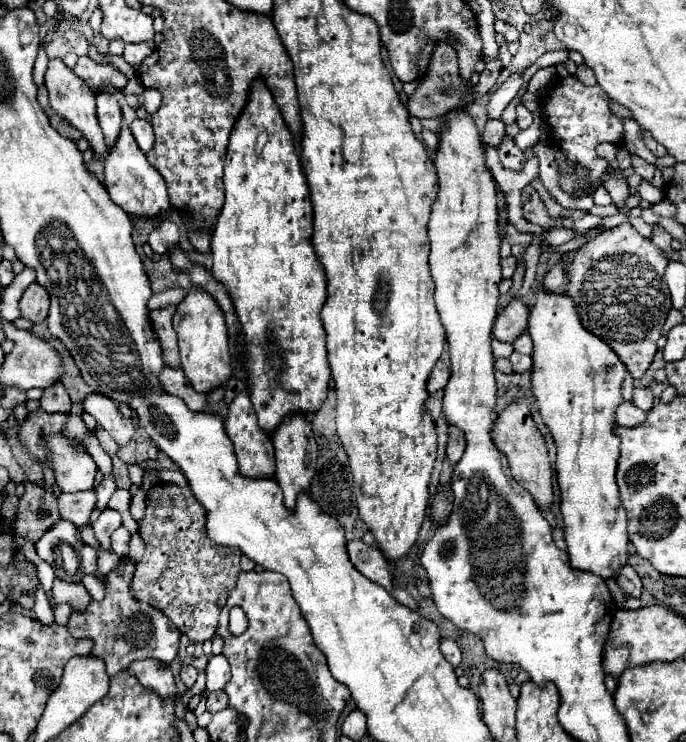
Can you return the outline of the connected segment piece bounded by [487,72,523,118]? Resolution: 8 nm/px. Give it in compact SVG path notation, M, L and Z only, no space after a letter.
M513 72L489 98L489 118L499 118L505 106L517 96L517 92L523 86L523 72Z

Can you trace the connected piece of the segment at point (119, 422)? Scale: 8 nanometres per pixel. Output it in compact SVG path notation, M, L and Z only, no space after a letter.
M91 392L85 396L83 406L85 412L89 412L97 420L97 424L113 436L117 446L127 446L135 438L135 424L119 412L117 402L113 402L111 398Z

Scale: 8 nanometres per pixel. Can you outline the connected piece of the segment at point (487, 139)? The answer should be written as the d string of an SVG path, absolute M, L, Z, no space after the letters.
M487 120L485 132L483 132L483 144L499 146L503 134L505 134L505 124L501 120Z

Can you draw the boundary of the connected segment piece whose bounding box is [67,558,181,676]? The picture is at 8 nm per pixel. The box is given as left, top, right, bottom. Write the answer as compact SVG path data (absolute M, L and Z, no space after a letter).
M123 558L119 566L105 576L105 598L101 602L91 600L83 612L73 610L69 618L69 632L75 638L91 638L95 642L93 656L99 656L107 664L107 674L113 676L125 668L125 662L157 658L163 664L171 664L171 660L179 652L181 632L147 602L139 602L129 592L129 582L135 572L135 562L131 558Z

